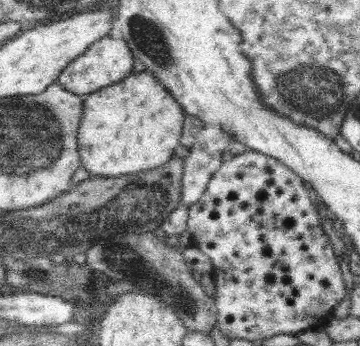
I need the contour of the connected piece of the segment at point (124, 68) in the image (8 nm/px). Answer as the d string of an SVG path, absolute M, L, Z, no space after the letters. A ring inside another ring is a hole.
M108 35L106 38L95 42L90 50L83 54L81 58L76 59L62 73L58 82L70 92L78 93L80 96L101 91L103 88L113 86L125 82L134 72L135 56L133 48L119 37Z

